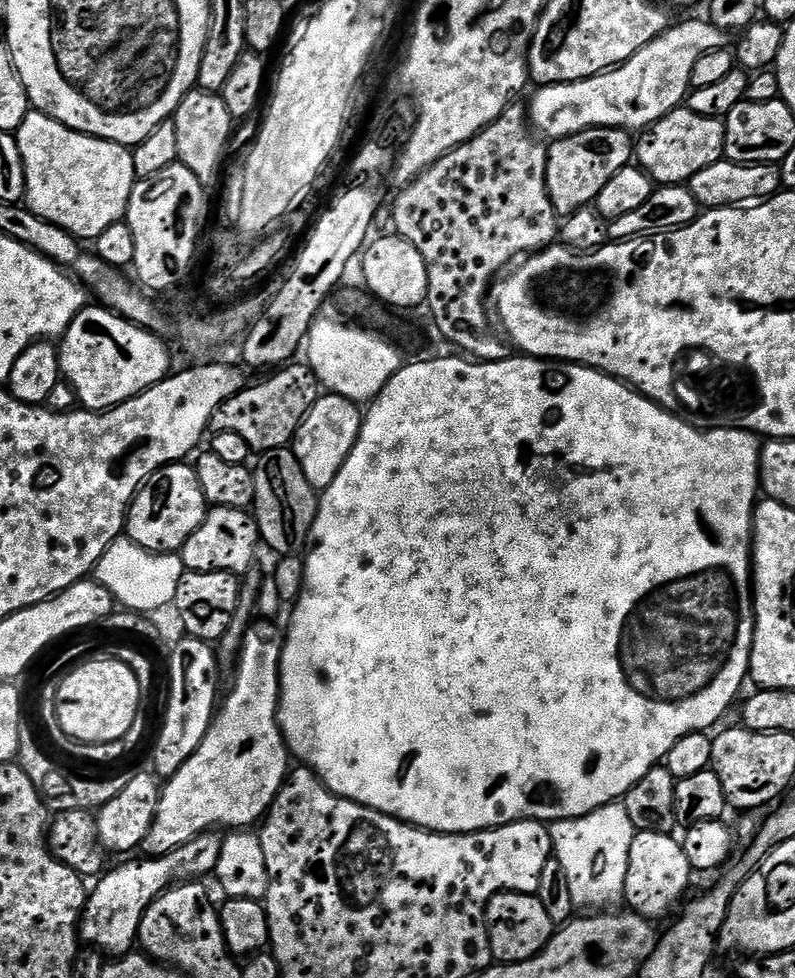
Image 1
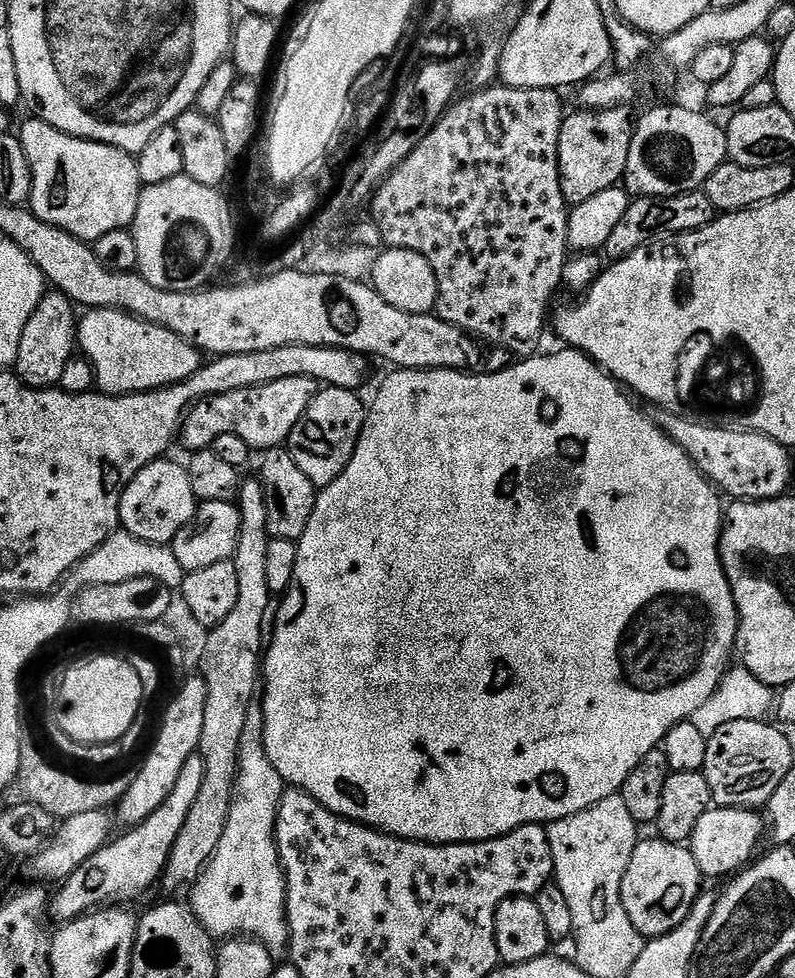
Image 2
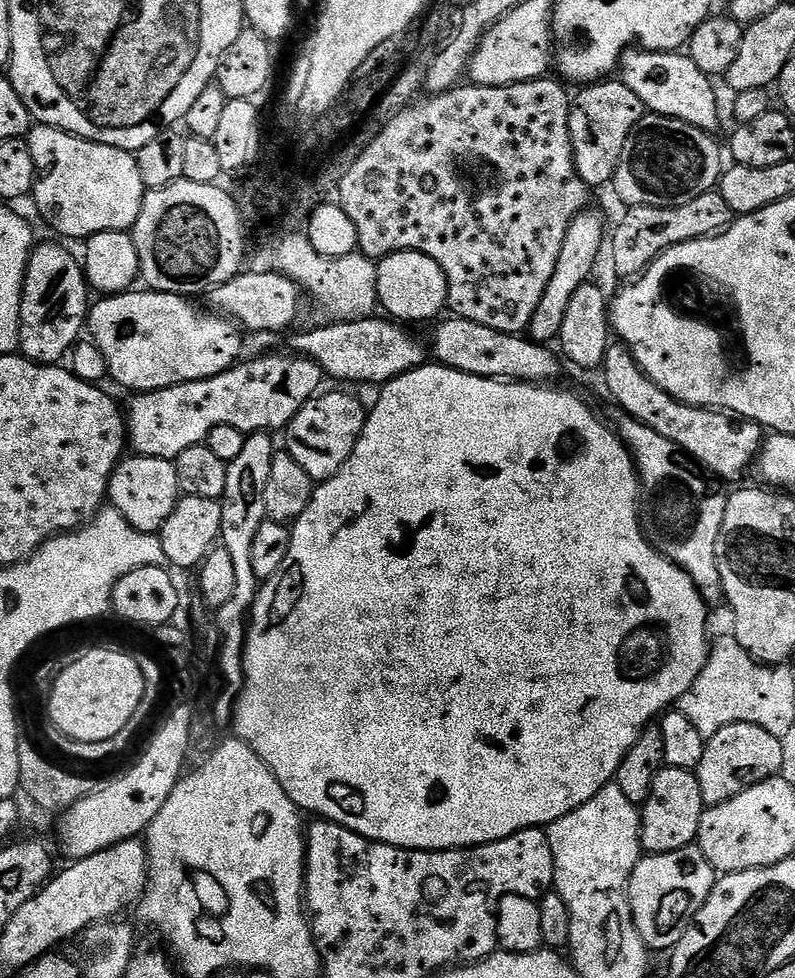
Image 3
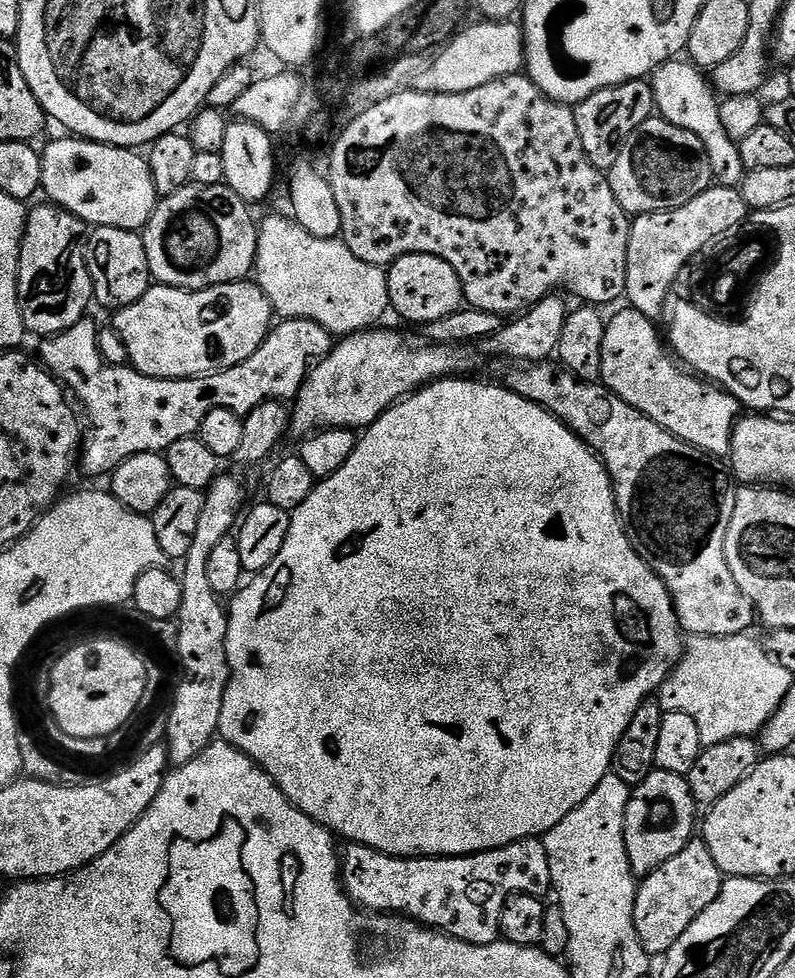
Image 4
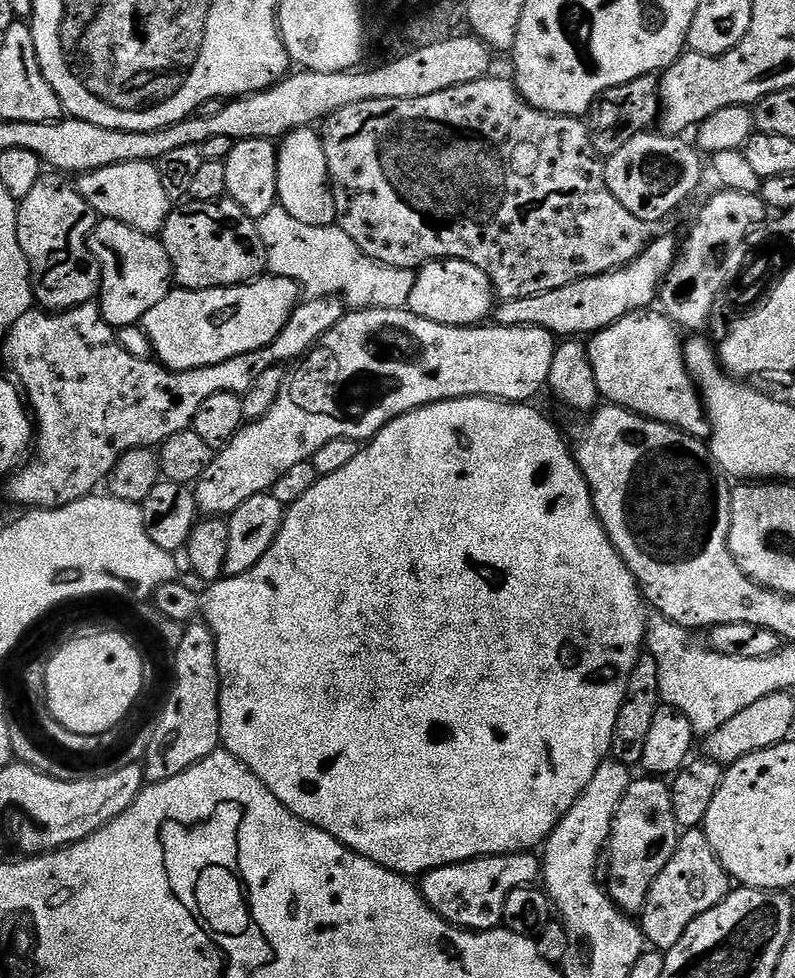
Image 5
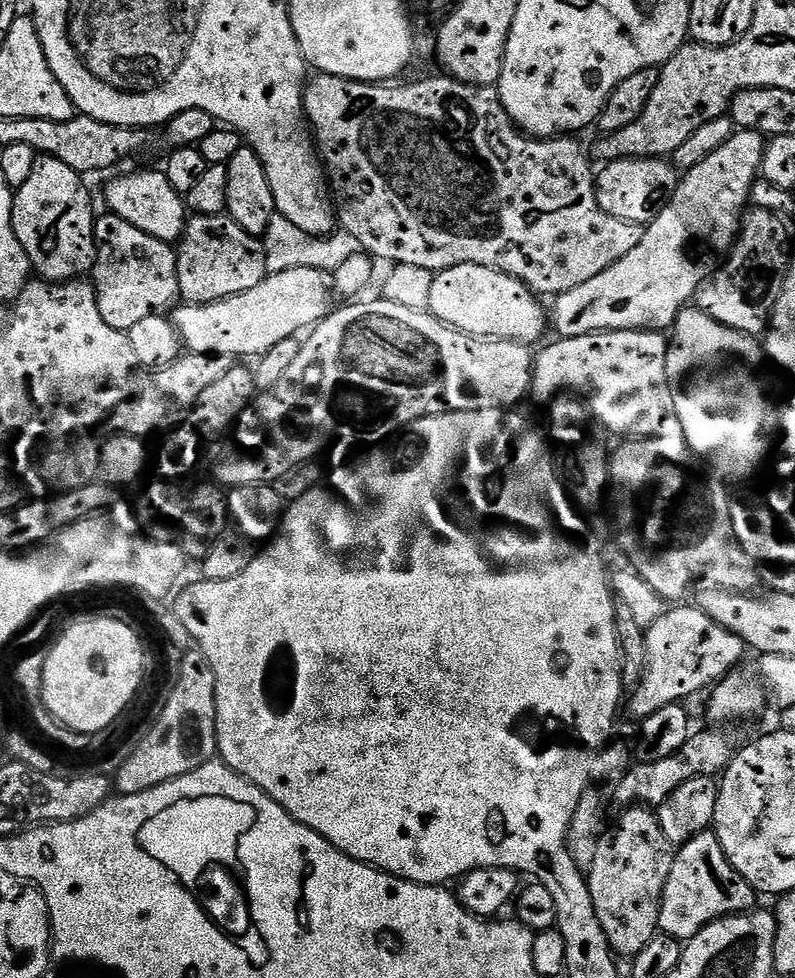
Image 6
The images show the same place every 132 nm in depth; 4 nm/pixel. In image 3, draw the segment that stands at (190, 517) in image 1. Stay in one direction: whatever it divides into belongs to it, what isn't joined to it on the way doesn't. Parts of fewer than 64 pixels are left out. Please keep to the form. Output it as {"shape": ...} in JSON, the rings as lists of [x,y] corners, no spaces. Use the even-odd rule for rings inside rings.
{"shape":[[[129,455],[121,459],[108,480],[107,499],[111,507],[139,532],[159,533],[166,518],[174,514],[174,506],[180,501],[181,495],[175,463],[162,458]]]}

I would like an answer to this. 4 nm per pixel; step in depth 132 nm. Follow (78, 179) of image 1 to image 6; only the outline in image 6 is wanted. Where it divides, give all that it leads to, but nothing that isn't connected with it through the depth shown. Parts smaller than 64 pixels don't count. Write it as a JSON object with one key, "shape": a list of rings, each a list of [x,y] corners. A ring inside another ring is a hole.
{"shape":[[[163,171],[132,172],[129,176],[120,176],[109,182],[104,200],[108,203],[107,211],[111,215],[130,222],[130,226],[138,226],[138,230],[154,238],[176,242],[183,237],[186,227],[186,200],[181,193],[174,190],[174,186],[170,186]]]}

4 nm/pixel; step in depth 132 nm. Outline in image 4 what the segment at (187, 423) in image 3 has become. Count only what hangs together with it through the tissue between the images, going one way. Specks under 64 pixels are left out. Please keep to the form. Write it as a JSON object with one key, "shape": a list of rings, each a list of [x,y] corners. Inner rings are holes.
{"shape":[[[92,318],[78,321],[74,326],[70,326],[70,330],[49,336],[41,344],[44,345],[40,348],[39,363],[47,368],[49,374],[60,381],[71,395],[72,392],[76,395],[75,403],[82,409],[82,416],[86,421],[86,427],[82,432],[82,451],[78,456],[79,467],[81,469],[84,467],[84,472],[88,476],[107,477],[116,471],[119,464],[126,462],[126,458],[134,454],[147,452],[163,454],[170,446],[174,446],[174,442],[187,436],[196,436],[210,410],[225,408],[245,417],[250,410],[254,410],[254,406],[262,406],[262,402],[267,400],[295,401],[314,365],[325,360],[332,353],[334,336],[318,322],[281,319],[268,333],[262,346],[258,346],[258,350],[254,350],[254,354],[246,358],[246,362],[238,362],[238,366],[194,380],[163,380],[142,374],[131,366],[114,366],[106,362],[98,346],[98,324],[95,324]]]}

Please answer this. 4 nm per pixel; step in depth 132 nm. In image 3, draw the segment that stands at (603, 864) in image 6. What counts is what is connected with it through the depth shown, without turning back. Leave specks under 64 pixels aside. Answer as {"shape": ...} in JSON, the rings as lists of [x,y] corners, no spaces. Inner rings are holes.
{"shape":[[[663,767],[654,778],[650,798],[640,808],[640,847],[648,854],[670,854],[674,850],[695,845],[706,805],[702,786],[698,786],[695,771],[686,768]]]}

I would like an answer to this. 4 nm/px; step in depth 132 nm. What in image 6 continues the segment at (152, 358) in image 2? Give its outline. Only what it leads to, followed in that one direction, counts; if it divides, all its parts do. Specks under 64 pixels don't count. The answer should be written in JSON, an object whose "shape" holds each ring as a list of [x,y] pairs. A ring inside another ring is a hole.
{"shape":[[[298,267],[271,273],[258,282],[254,290],[246,290],[242,294],[209,304],[181,303],[181,308],[171,313],[170,319],[180,335],[181,345],[189,353],[198,356],[259,358],[263,352],[270,350],[270,346],[282,342],[282,338],[299,337],[328,315],[333,307],[333,297],[329,285],[325,281],[324,285],[320,278],[322,272],[317,268]]]}

